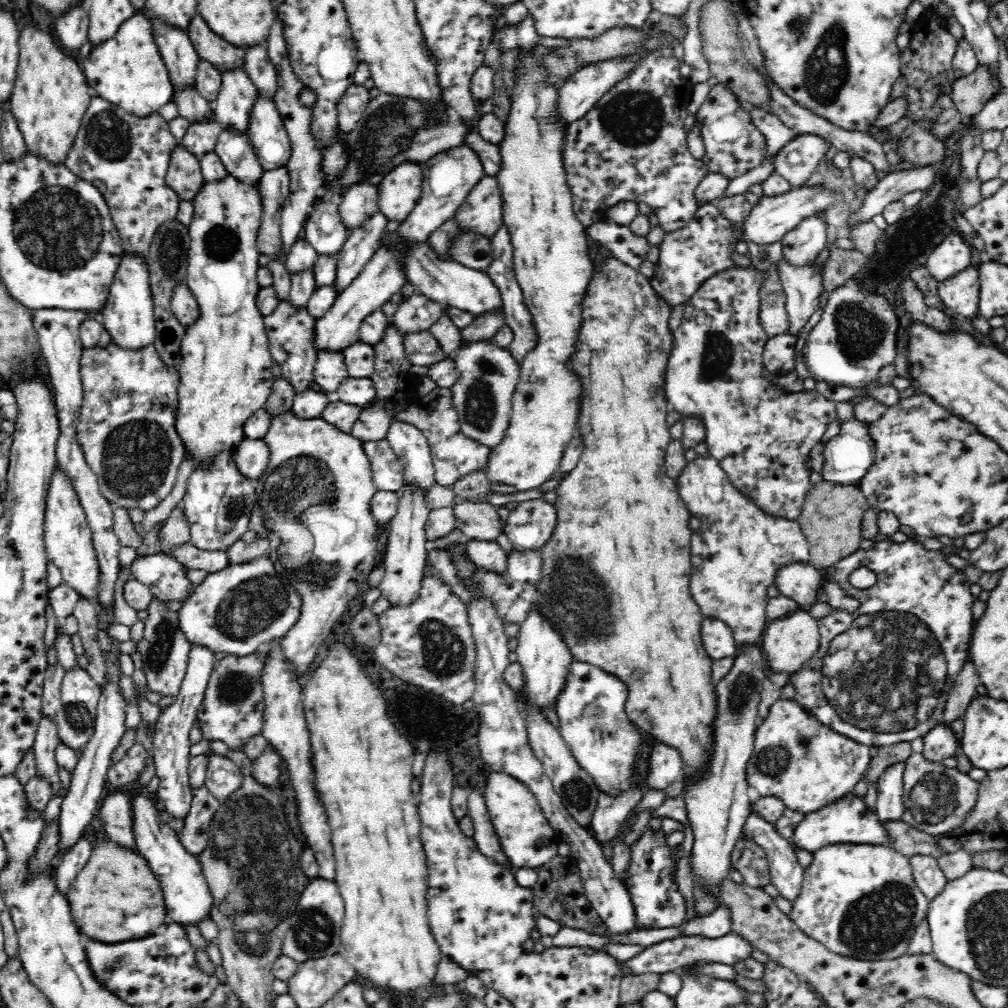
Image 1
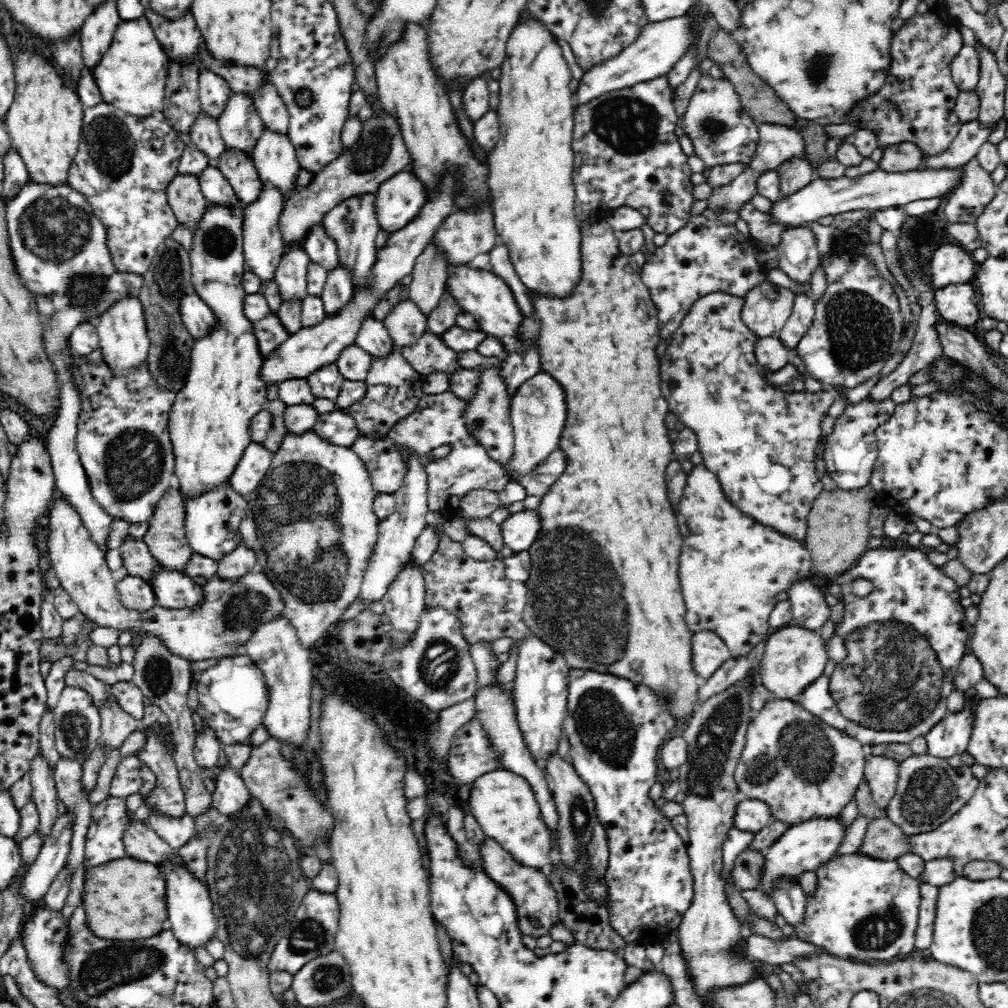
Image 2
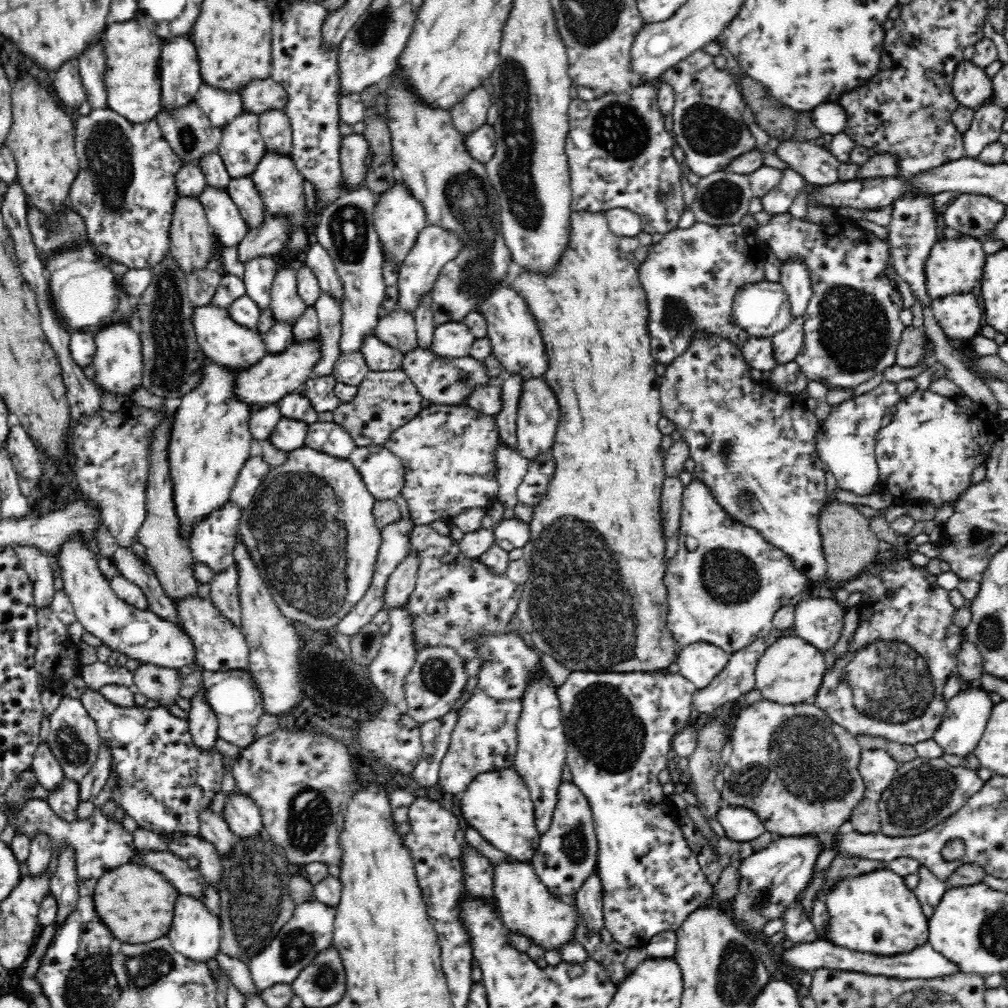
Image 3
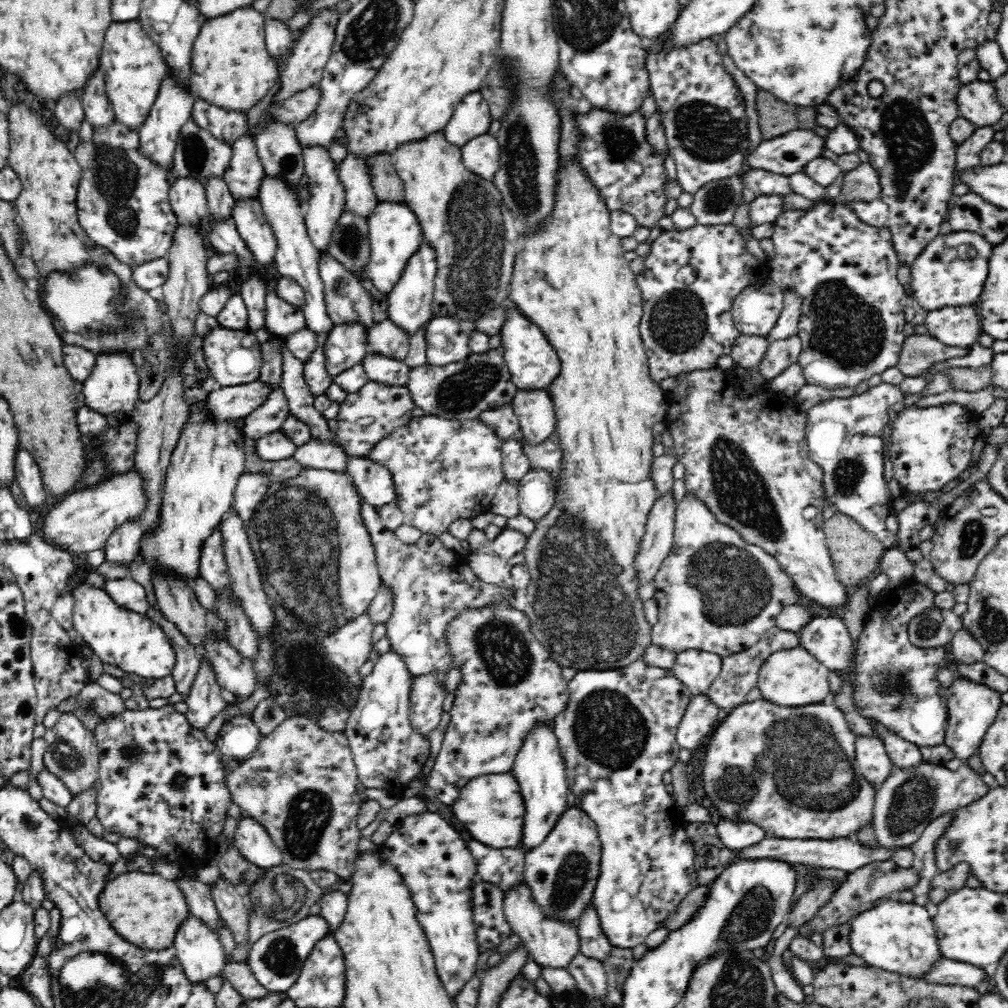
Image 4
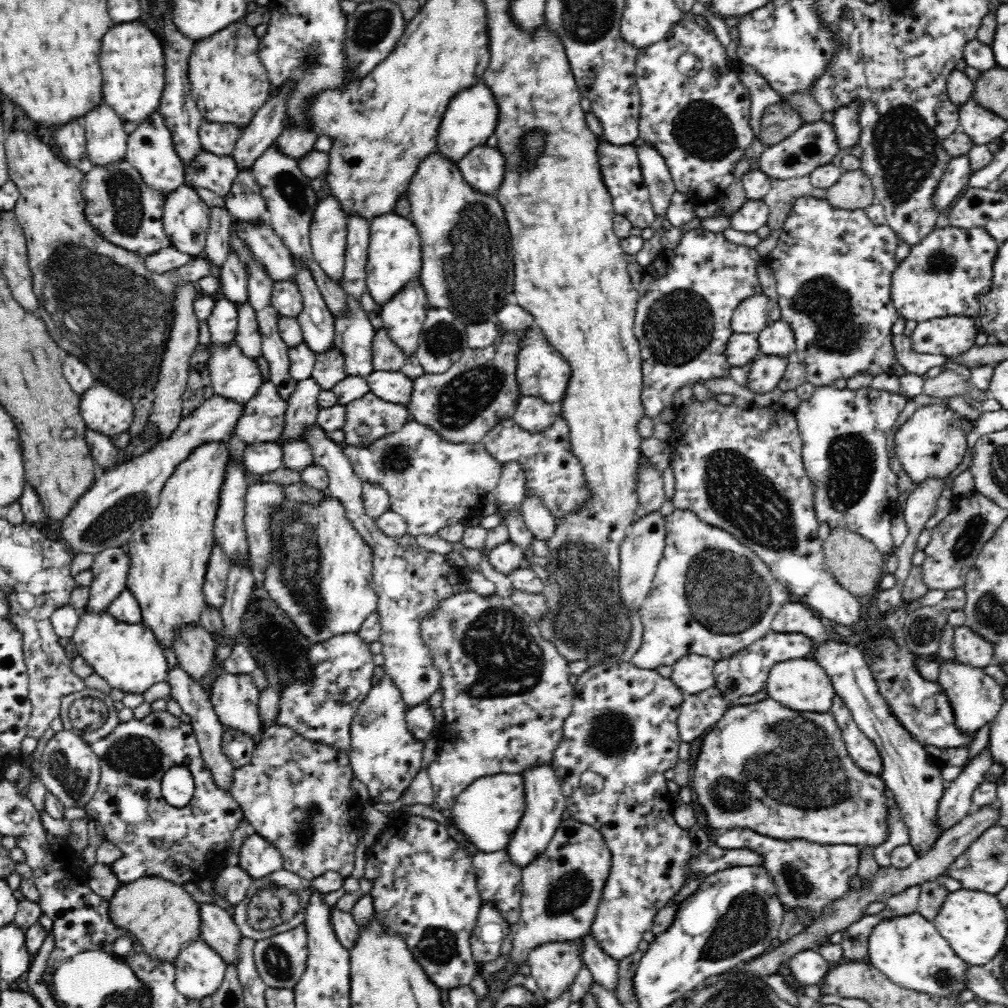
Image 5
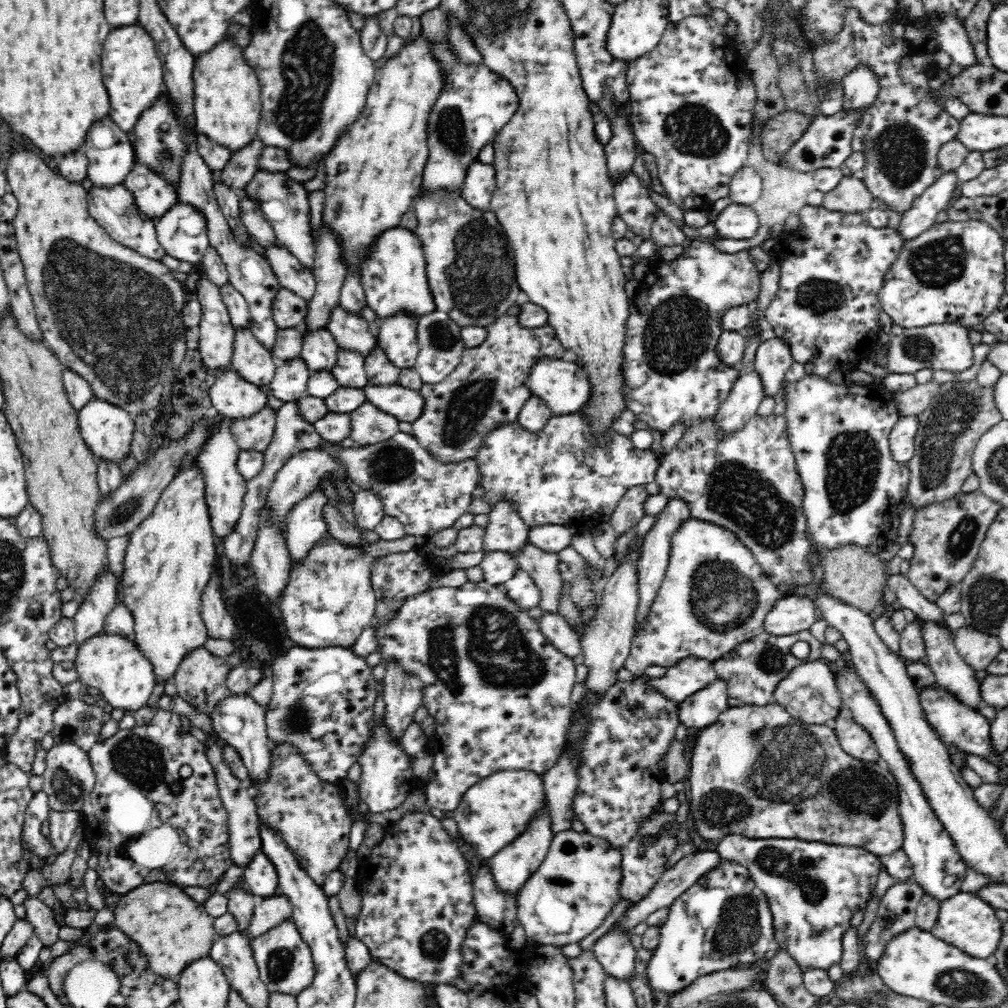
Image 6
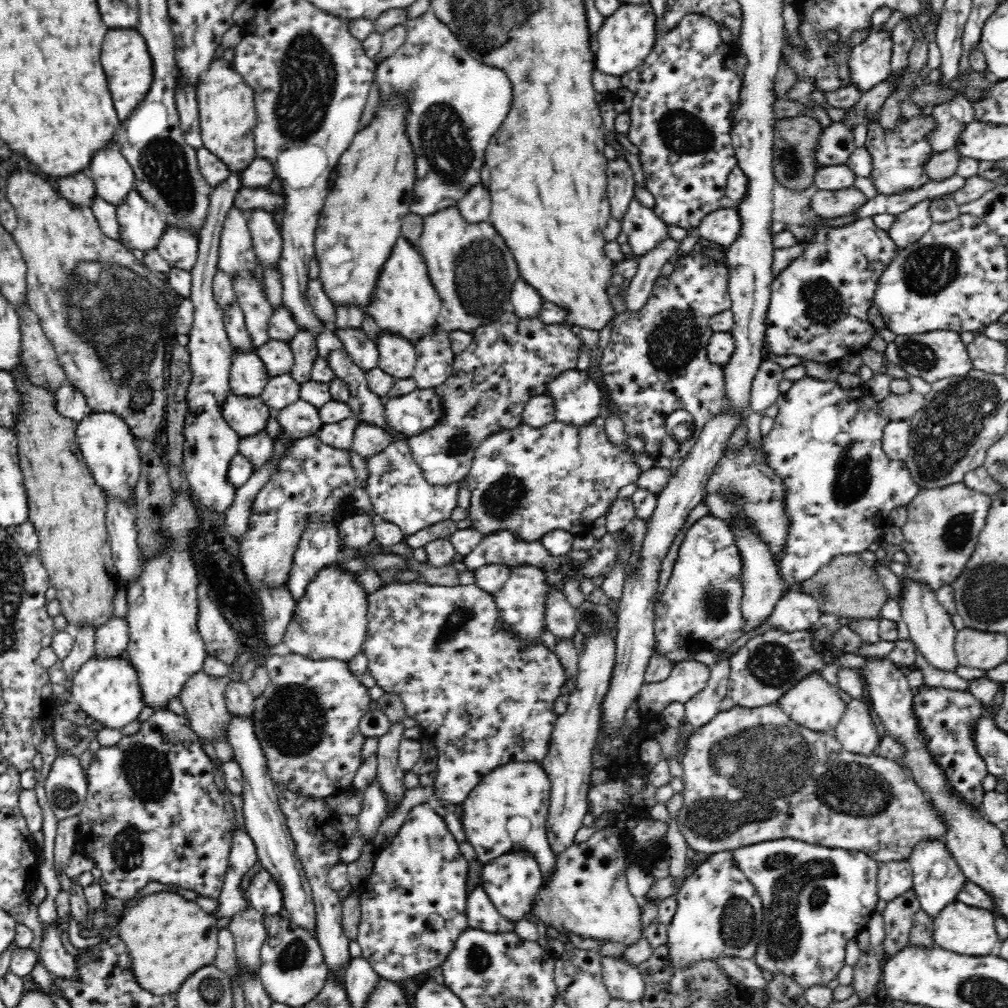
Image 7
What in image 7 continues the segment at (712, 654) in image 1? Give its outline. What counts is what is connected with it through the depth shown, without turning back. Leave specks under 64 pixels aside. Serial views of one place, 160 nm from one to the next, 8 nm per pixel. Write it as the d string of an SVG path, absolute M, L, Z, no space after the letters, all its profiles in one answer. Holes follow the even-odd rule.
M696 660L681 661L673 666L664 682L644 684L637 698L641 714L660 713L672 702L683 705L688 703L696 694L707 688L710 680L709 668Z

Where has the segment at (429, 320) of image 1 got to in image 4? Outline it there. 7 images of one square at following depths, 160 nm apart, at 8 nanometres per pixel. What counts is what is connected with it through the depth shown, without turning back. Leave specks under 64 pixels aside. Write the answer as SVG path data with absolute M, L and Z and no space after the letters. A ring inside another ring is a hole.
M387 318L369 328L368 350L378 356L402 361L408 354L410 337Z

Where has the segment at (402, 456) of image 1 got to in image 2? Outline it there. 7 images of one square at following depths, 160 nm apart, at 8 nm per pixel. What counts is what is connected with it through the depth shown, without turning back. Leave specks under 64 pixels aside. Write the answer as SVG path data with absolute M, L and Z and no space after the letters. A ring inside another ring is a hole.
M413 453L411 456L408 466L403 485L400 487L400 490L393 494L396 499L395 512L388 518L381 520L379 524L378 538L364 573L363 583L358 596L360 603L364 605L364 609L361 611L369 610L368 607L372 603L381 602L392 581L410 559L417 538L427 527L425 521L425 516L428 512L426 471L424 471L424 467L422 467L422 463L420 463L416 453Z

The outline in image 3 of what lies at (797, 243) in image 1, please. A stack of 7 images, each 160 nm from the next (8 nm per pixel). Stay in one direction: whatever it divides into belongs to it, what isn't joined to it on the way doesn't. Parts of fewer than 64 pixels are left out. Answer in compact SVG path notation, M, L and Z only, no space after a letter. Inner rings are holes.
M788 261L782 264L779 278L779 284L789 298L790 317L802 317L813 294L813 281L806 265L800 261Z

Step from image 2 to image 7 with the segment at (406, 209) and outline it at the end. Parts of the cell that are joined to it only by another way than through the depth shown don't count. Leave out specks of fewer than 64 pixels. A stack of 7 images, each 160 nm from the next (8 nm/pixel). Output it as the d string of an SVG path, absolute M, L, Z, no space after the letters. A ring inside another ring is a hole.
M401 236L380 271L376 294L367 306L366 314L374 318L381 334L400 335L414 345L417 340L438 330L437 318L441 304L420 251L416 251L412 243Z

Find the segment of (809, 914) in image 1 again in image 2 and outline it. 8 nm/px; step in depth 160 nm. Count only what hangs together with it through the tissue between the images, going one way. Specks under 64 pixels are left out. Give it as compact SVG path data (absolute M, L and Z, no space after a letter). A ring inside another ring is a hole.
M853 853L832 857L816 870L817 887L812 898L807 898L806 912L794 936L825 948L840 958L879 958L908 954L915 950L915 934L921 906L921 885L898 867L895 860L885 861Z

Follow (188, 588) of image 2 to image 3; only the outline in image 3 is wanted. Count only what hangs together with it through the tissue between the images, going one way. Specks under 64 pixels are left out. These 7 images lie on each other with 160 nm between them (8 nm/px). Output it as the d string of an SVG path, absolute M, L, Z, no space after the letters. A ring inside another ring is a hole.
M198 595L188 597L176 606L180 623L195 647L195 663L209 672L248 672L249 647L241 628L229 622L212 600Z

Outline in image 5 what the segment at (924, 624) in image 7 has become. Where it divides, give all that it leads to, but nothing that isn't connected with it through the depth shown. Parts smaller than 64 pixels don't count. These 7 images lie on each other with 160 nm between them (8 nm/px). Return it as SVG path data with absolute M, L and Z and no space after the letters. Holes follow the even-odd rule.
M944 659L939 664L937 684L944 690L955 716L956 726L966 735L976 734L978 730L994 720L1000 708L1005 704L1003 688L994 678L986 675L982 668L958 663L958 660Z

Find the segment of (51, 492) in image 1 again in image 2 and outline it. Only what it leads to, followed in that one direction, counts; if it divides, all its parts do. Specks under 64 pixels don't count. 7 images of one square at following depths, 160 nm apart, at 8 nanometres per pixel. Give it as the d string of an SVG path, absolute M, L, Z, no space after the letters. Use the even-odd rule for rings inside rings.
M58 499L50 510L47 536L53 572L86 620L95 623L96 628L112 628L119 634L129 631L132 636L140 635L142 640L157 638L173 656L189 662L246 655L245 645L257 625L273 620L284 610L278 590L257 569L233 581L224 580L218 575L209 579L203 586L201 607L174 610L155 604L146 612L132 610L126 608L119 599L116 588L118 576L108 569L105 551L92 540L90 531L83 526L81 516L62 499Z

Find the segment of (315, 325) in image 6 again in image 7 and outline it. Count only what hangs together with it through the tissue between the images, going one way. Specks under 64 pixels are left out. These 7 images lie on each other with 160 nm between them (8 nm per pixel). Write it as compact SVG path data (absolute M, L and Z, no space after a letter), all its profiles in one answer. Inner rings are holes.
M298 331L289 345L294 364L288 375L292 377L294 383L301 386L311 379L312 367L317 357L316 337L310 331Z

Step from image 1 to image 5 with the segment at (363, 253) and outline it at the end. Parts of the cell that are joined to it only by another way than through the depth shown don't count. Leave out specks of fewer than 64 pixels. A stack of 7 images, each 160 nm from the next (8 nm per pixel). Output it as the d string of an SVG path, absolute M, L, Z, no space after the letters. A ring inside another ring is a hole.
M312 379L300 381L294 392L286 400L286 412L284 412L284 429L280 438L275 442L283 446L290 441L306 441L307 433L317 427L318 394L320 385Z

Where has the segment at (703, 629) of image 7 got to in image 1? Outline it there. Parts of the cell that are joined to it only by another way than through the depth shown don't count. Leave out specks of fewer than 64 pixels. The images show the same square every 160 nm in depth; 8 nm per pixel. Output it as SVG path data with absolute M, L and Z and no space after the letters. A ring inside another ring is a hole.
M708 455L698 456L683 468L683 473L677 478L677 490L684 506L690 511L690 516L700 519L700 526L693 531L690 542L690 596L700 607L703 619L720 620L730 628L737 653L744 646L754 646L760 643L768 624L766 605L768 588L775 585L775 580L782 568L792 563L808 563L809 544L797 520L781 519L768 515L750 501L728 479L720 462Z

